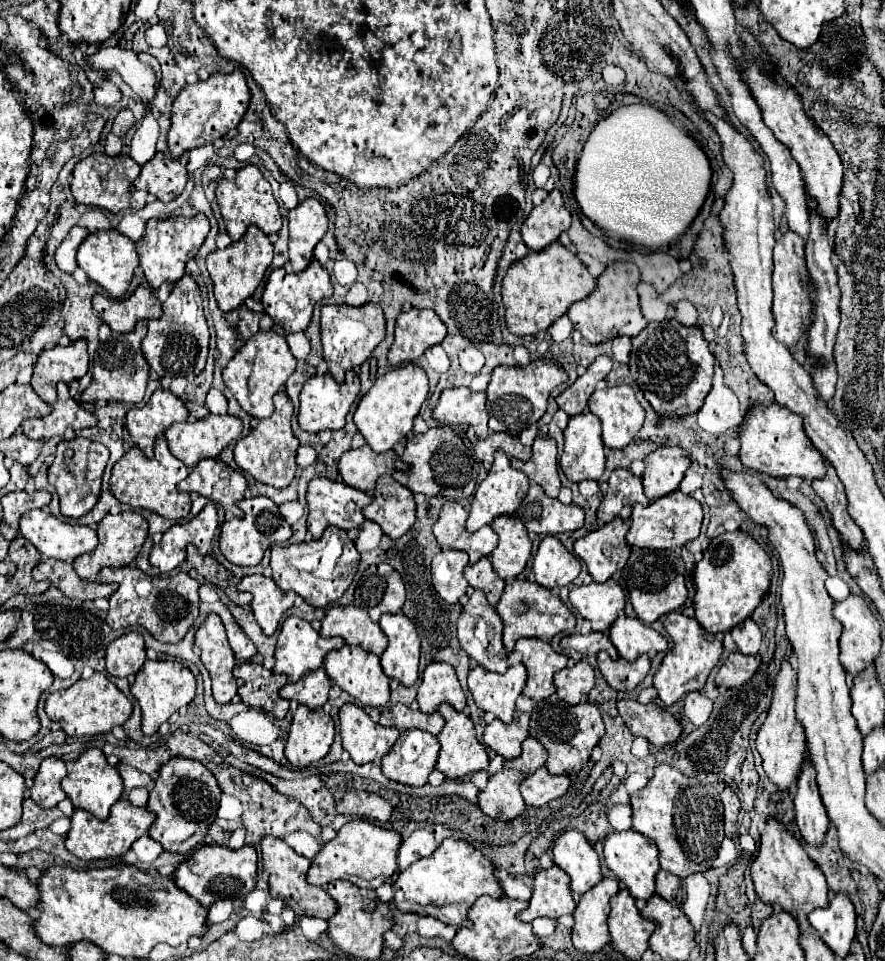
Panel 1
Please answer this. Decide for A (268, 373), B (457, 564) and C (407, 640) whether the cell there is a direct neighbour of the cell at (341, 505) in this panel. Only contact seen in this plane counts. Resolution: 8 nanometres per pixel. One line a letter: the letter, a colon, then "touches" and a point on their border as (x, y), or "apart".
A: apart
B: apart
C: apart

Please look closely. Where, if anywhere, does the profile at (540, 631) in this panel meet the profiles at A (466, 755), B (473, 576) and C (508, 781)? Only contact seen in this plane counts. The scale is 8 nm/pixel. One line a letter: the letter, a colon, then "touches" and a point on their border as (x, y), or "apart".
A: apart
B: touches (502, 595)
C: apart

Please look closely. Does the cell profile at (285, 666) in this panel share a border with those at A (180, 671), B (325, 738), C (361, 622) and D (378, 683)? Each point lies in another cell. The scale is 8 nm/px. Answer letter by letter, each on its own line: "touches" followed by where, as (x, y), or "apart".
A: apart
B: apart
C: touches (332, 636)
D: touches (332, 650)

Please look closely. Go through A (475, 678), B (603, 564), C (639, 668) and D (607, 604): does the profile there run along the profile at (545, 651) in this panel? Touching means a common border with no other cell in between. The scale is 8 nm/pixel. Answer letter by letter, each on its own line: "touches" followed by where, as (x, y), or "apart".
A: touches (526, 676)
B: apart
C: apart
D: apart

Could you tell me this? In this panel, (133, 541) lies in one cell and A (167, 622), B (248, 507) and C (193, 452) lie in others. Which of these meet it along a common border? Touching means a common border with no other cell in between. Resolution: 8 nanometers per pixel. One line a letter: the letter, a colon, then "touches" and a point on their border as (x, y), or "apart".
A: touches (111, 567)
B: apart
C: apart

